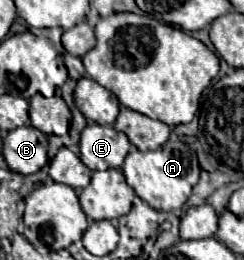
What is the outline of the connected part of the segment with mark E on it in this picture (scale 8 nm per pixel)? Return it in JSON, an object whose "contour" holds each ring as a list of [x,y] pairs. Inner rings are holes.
{"contour":[[[89,123],[81,133],[81,161],[91,171],[121,167],[131,143],[125,133],[115,131],[111,125]]]}

